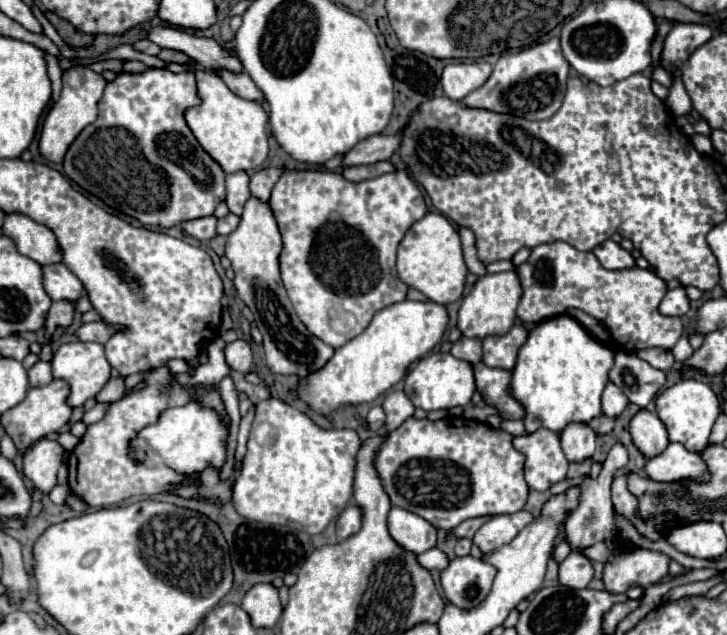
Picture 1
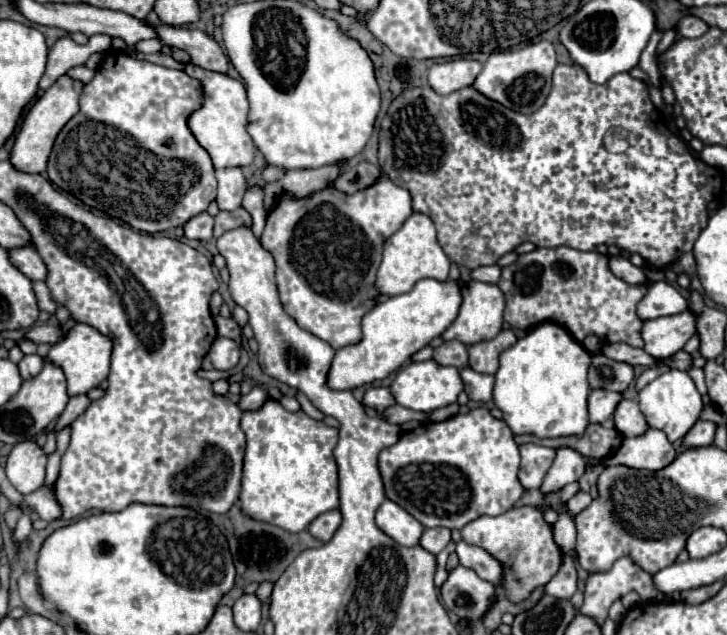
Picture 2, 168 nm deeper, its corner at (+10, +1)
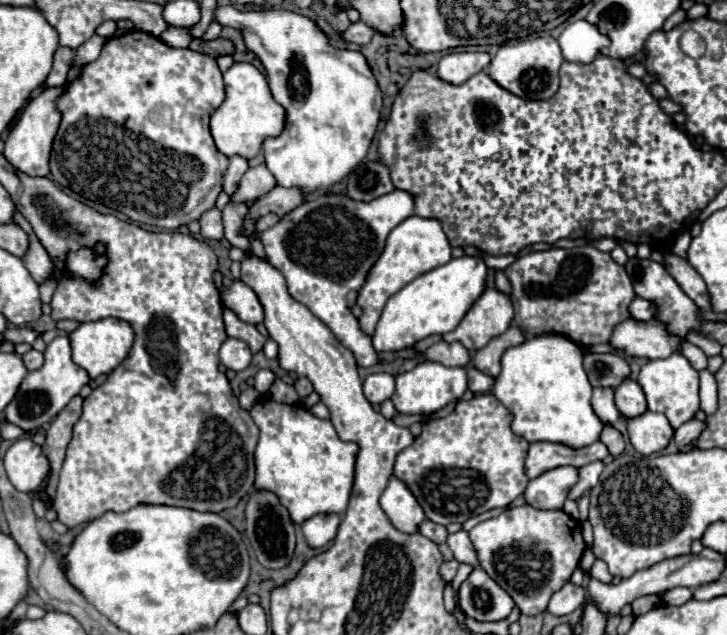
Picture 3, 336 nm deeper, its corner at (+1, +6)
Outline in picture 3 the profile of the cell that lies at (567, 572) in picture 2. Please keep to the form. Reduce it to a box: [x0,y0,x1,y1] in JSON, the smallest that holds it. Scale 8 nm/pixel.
[548,582,586,616]

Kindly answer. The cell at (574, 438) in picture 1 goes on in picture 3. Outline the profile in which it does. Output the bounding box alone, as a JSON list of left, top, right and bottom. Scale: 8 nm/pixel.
[526,466,578,510]

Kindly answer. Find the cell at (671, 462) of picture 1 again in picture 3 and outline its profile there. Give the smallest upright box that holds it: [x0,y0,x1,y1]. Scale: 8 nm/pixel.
[628,412,674,456]

